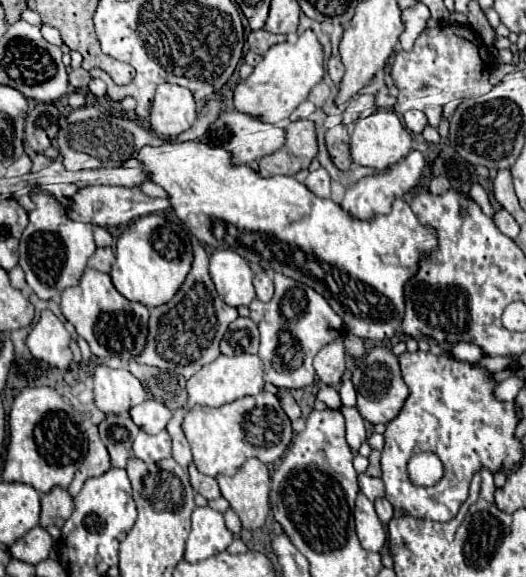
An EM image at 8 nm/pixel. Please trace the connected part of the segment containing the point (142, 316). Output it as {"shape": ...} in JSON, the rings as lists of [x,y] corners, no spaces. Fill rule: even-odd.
{"shape":[[[86,269],[80,283],[64,289],[60,297],[62,315],[76,327],[78,335],[88,341],[96,357],[120,357],[122,361],[130,361],[132,355],[138,355],[144,349],[150,313],[142,303],[132,303],[122,297],[112,285],[108,273]]]}

